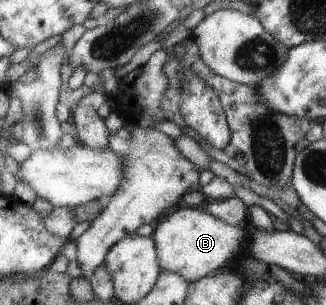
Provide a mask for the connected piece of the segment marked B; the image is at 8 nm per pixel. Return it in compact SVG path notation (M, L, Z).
M178 208L152 234L163 271L178 273L189 284L228 266L236 256L246 253L248 232L244 226L226 224L204 209Z

